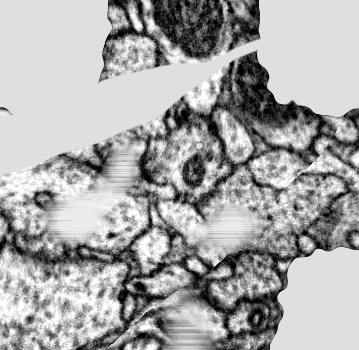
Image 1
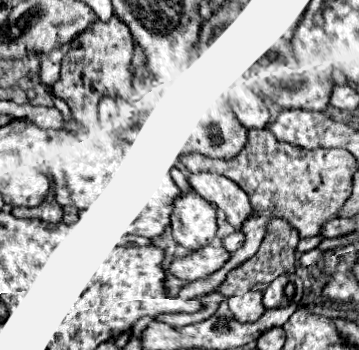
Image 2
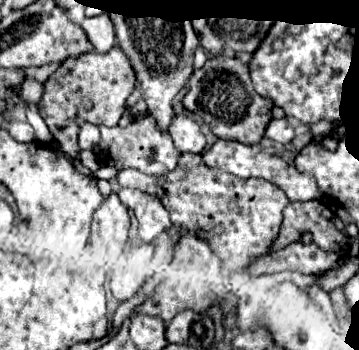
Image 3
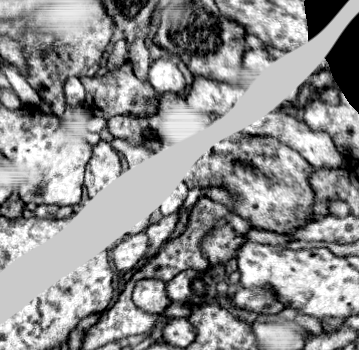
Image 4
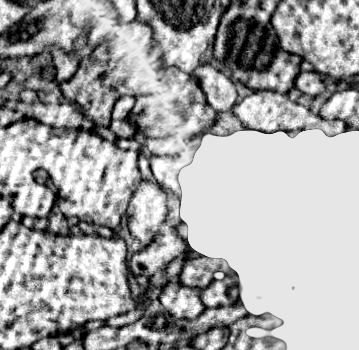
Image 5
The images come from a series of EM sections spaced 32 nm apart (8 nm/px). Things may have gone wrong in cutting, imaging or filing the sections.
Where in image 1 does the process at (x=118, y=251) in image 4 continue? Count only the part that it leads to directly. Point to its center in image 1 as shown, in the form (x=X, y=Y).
(x=176, y=276)

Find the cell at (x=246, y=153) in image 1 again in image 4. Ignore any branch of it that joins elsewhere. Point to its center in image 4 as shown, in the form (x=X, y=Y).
(x=164, y=76)

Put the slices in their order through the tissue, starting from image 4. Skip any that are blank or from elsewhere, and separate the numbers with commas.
4, 3, 2, 5, 1

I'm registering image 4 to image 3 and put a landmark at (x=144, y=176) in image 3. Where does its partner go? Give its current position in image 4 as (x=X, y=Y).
(x=130, y=123)

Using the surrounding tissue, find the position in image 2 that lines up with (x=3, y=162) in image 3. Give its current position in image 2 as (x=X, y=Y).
(x=30, y=150)

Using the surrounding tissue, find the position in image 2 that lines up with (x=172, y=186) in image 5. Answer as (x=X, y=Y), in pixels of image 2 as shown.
(x=217, y=202)

